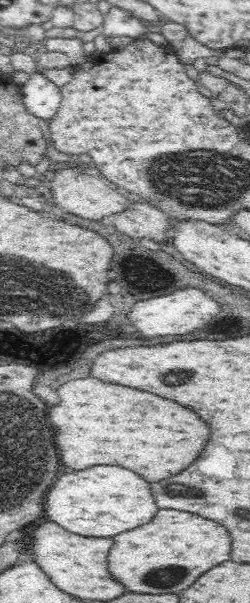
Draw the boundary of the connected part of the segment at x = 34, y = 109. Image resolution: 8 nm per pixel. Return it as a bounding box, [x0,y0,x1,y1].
[20,73,60,121]

